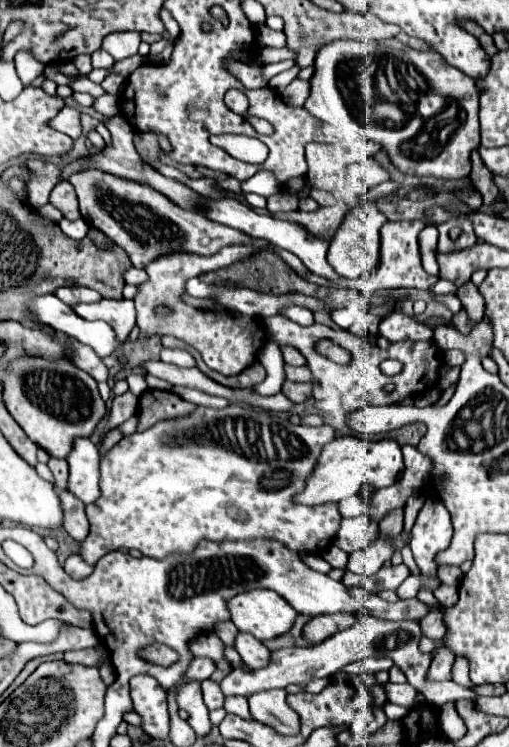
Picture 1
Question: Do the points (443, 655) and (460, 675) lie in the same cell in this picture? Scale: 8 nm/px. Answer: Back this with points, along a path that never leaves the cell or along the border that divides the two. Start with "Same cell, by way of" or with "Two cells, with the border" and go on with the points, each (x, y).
Two cells, with the border (451, 680), (452, 667), (454, 664), (455, 656)

